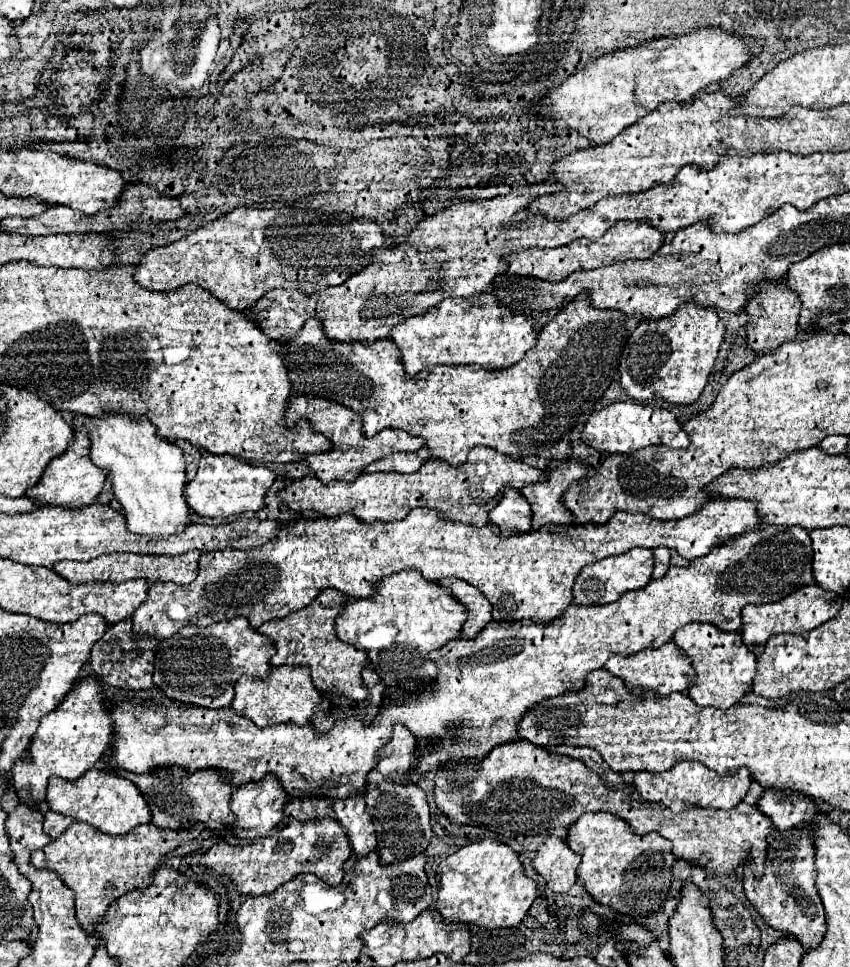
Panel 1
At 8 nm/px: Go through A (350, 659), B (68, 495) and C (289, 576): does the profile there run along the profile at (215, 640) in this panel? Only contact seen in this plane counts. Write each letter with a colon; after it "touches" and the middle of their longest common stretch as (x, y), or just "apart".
A: touches (272, 644)
B: apart
C: touches (210, 625)

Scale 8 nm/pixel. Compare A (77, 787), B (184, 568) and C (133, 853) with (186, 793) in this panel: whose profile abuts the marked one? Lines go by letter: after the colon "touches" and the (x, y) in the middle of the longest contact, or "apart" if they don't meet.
A: touches (135, 787)
B: apart
C: touches (162, 827)

